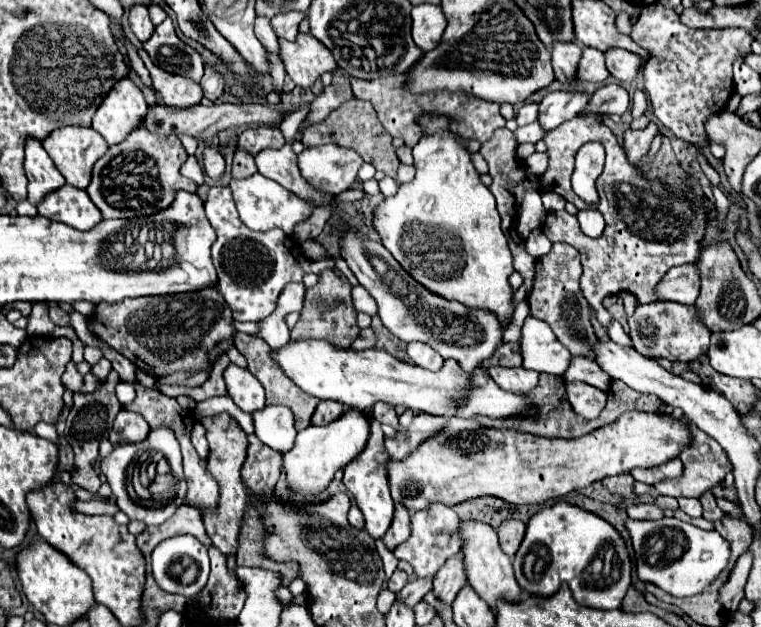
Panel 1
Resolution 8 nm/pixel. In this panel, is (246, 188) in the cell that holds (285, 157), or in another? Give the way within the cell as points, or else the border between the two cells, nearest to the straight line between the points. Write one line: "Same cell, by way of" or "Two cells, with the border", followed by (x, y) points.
Two cells, with the border (258, 172), (266, 178), (277, 181), (285, 189), (289, 189), (289, 191), (298, 195), (301, 199), (306, 199), (316, 204), (316, 206)

